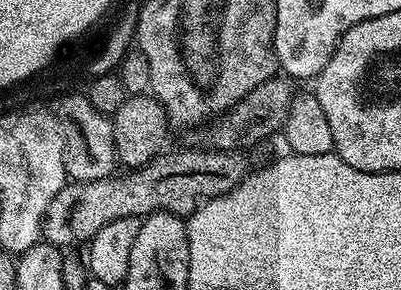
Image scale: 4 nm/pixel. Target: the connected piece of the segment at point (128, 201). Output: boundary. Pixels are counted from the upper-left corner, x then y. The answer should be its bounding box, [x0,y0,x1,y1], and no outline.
[42,150,249,249]

